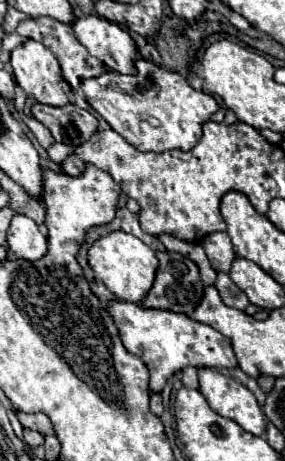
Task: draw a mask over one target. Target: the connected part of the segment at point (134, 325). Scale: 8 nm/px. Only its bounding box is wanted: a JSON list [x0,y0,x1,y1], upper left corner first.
[110,301,238,393]

